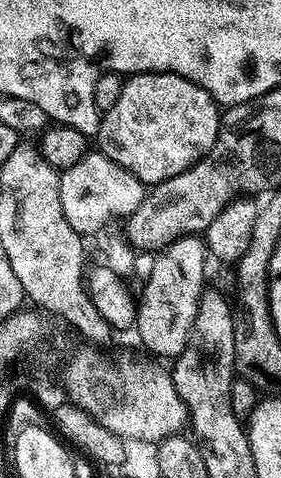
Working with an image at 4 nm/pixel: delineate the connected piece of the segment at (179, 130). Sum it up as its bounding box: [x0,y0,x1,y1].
[96,74,220,188]

